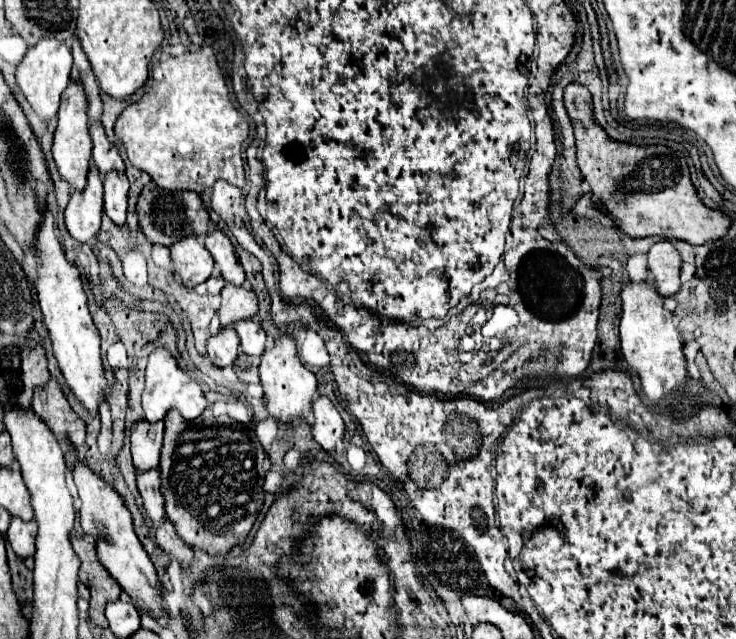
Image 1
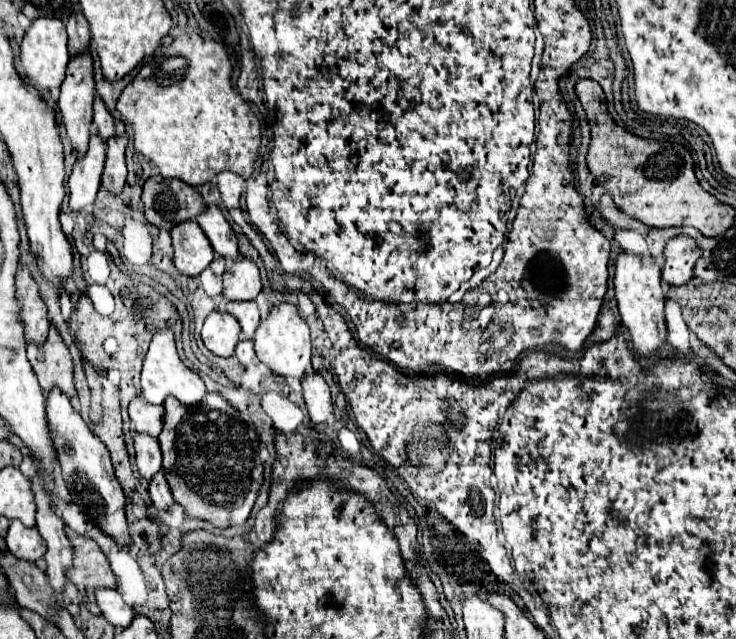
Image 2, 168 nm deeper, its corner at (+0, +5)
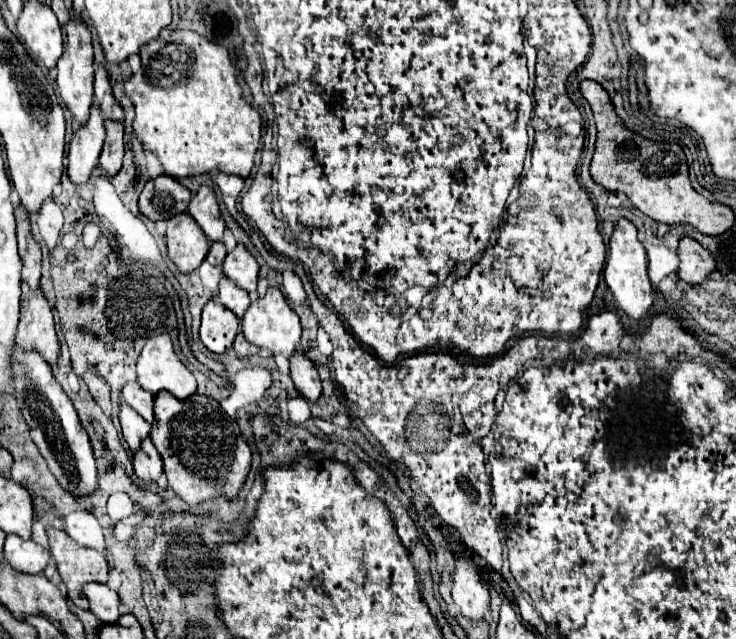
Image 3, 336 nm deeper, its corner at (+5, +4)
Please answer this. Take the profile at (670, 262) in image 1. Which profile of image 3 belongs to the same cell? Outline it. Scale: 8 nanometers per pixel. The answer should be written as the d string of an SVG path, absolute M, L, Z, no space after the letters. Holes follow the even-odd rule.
M685 236L679 242L679 278L689 284L703 282L711 272L717 270L717 260L713 260L713 254L709 254L697 240Z

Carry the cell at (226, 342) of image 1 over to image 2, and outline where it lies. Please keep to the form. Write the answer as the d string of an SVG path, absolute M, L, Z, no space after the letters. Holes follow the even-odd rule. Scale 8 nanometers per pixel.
M210 313L202 327L202 341L218 357L230 357L238 343L238 321L228 313Z

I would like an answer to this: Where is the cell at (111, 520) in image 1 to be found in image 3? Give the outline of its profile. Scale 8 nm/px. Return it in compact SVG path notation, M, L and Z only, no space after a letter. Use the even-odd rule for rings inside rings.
M17 346L13 348L13 358L13 396L21 406L23 418L31 430L31 438L47 460L49 470L67 492L79 498L91 494L97 486L97 466L89 436L81 426L69 396L55 380L43 356L35 356L35 352L25 352Z

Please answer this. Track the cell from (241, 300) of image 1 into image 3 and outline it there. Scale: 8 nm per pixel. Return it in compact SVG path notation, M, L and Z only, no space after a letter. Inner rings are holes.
M237 244L235 250L227 254L227 258L223 260L223 272L237 286L245 288L247 292L255 292L259 278L259 264L243 244Z

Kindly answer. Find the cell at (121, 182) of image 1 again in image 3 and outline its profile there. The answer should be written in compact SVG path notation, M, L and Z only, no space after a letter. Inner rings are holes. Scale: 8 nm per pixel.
M105 122L107 128L107 138L99 156L99 166L105 174L115 176L121 170L121 160L123 160L123 122Z

